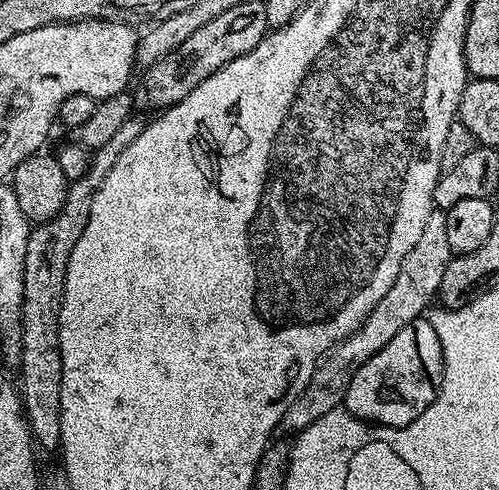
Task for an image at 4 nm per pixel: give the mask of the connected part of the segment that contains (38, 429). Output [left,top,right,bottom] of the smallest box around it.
[17,115,144,450]

